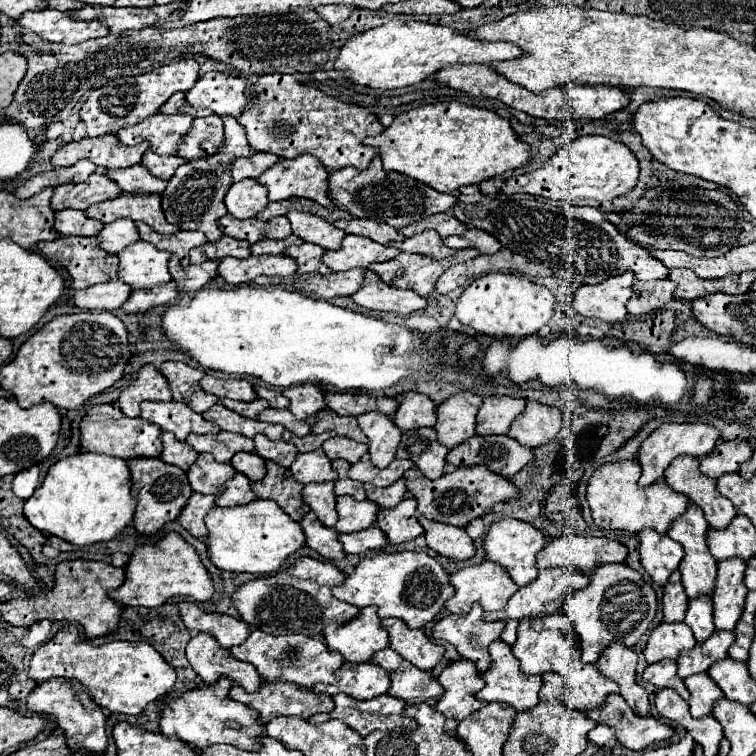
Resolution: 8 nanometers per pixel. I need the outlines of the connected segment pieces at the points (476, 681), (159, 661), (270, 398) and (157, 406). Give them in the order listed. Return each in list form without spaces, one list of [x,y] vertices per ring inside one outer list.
[[[460,659],[448,665],[440,673],[438,681],[444,687],[444,695],[438,699],[436,711],[446,717],[446,731],[454,733],[464,717],[484,707],[484,703],[476,699],[476,693],[482,689],[484,681],[476,665],[468,659]]]
[[[64,625],[50,641],[40,645],[30,661],[30,679],[48,681],[54,677],[74,679],[84,691],[104,709],[114,713],[138,715],[142,709],[160,697],[164,697],[176,681],[176,671],[164,661],[164,657],[144,641],[110,641],[92,645],[82,641],[74,625]]]
[[[256,385],[254,391],[256,391],[258,397],[266,399],[266,401],[270,403],[270,407],[282,409],[282,407],[288,407],[288,405],[290,405],[290,401],[288,401],[288,399],[282,395],[282,391],[278,391],[278,389],[270,389],[270,387],[266,387],[266,385]]]
[[[142,401],[142,419],[158,425],[162,431],[174,433],[180,441],[188,437],[188,433],[218,433],[218,425],[206,421],[202,415],[194,413],[188,405],[170,401],[170,403],[158,403],[158,401]]]

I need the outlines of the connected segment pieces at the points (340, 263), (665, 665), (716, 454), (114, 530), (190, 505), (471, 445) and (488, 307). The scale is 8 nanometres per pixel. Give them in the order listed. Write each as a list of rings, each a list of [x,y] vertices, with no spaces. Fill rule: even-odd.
[[[346,235],[342,239],[342,247],[338,251],[326,251],[322,255],[322,263],[332,271],[348,271],[362,267],[366,269],[370,263],[388,261],[398,255],[398,249],[380,245],[376,241],[364,239],[360,235]]]
[[[664,659],[664,661],[658,661],[658,663],[648,665],[648,667],[644,669],[642,677],[644,677],[646,681],[650,681],[652,685],[660,687],[660,689],[670,687],[670,689],[678,691],[684,699],[690,697],[684,681],[676,675],[676,661],[672,661],[672,659]]]
[[[718,441],[714,451],[700,459],[700,471],[712,479],[718,479],[724,473],[736,473],[750,457],[752,447],[748,441]]]
[[[78,453],[72,457],[58,459],[44,477],[42,485],[34,491],[34,495],[24,503],[24,517],[42,533],[56,535],[74,545],[92,545],[98,541],[114,539],[126,525],[132,523],[134,515],[134,497],[130,493],[132,481],[126,461],[110,457],[110,455],[94,455],[94,453]]]
[[[192,493],[190,499],[186,501],[184,509],[178,515],[178,523],[194,537],[204,539],[208,529],[204,525],[204,517],[206,513],[214,507],[216,503],[216,495],[200,495],[200,493]]]
[[[474,435],[458,447],[450,449],[446,463],[450,467],[486,465],[492,473],[510,479],[530,461],[530,455],[530,447],[520,445],[508,435]]]
[[[490,273],[474,279],[462,291],[456,305],[456,317],[460,319],[462,325],[472,327],[476,333],[492,337],[504,335],[526,337],[538,333],[540,327],[544,327],[550,321],[550,317],[554,315],[554,303],[556,299],[546,287],[536,285],[526,277],[508,273]]]

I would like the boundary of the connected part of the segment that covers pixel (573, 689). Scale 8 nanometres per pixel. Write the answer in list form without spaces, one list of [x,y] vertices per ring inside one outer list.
[[[556,611],[556,613],[542,617],[540,621],[542,621],[542,631],[532,629],[534,621],[528,621],[528,619],[520,621],[518,639],[512,645],[512,651],[514,651],[516,659],[520,661],[520,669],[524,673],[532,673],[532,675],[542,675],[544,671],[560,673],[564,677],[566,686],[562,701],[566,705],[570,705],[572,709],[580,709],[580,711],[584,711],[592,705],[600,705],[606,699],[606,695],[610,695],[610,693],[618,693],[618,685],[614,685],[614,681],[602,677],[598,673],[596,665],[582,663],[578,633],[574,633],[574,625],[570,621],[570,617],[566,617],[562,611]]]

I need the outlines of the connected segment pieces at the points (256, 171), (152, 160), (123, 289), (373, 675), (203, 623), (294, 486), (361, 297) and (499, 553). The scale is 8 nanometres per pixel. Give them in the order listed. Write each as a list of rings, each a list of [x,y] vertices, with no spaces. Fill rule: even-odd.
[[[252,153],[250,157],[234,159],[230,163],[232,179],[234,181],[240,181],[240,179],[258,179],[266,169],[270,169],[278,161],[280,159],[274,153]]]
[[[148,149],[148,151],[144,153],[144,157],[142,157],[140,163],[142,163],[154,177],[168,181],[168,179],[174,175],[176,167],[182,165],[182,163],[186,163],[186,161],[184,161],[182,157],[176,157],[176,155],[156,155],[156,153],[152,153],[152,151]]]
[[[114,279],[82,291],[74,291],[72,299],[74,299],[74,305],[80,309],[112,311],[122,307],[122,301],[126,301],[126,295],[130,295],[130,291],[132,291],[130,285],[126,285],[120,279]]]
[[[344,661],[342,667],[334,673],[338,677],[336,683],[316,683],[312,689],[316,693],[336,695],[348,693],[354,699],[372,699],[384,695],[390,687],[390,677],[374,663],[348,663]]]
[[[180,601],[178,611],[188,629],[212,633],[224,649],[242,645],[242,641],[246,641],[248,637],[248,623],[244,623],[242,619],[220,613],[204,613],[198,611],[198,605],[188,601]]]
[[[266,461],[266,477],[258,483],[252,483],[252,491],[258,499],[272,499],[280,505],[282,511],[286,511],[294,521],[300,521],[310,507],[302,503],[302,487],[290,473],[290,469],[284,469],[272,461]]]
[[[366,269],[362,287],[352,295],[352,301],[368,311],[394,311],[400,315],[410,315],[426,307],[426,299],[418,297],[414,291],[402,291],[388,287],[382,279]]]
[[[500,519],[500,521],[492,523],[492,527],[488,529],[488,533],[484,537],[484,551],[486,551],[486,559],[506,567],[512,581],[522,587],[536,579],[536,575],[538,575],[536,553],[544,547],[544,543],[546,543],[544,535],[530,523],[524,523],[518,519]]]

